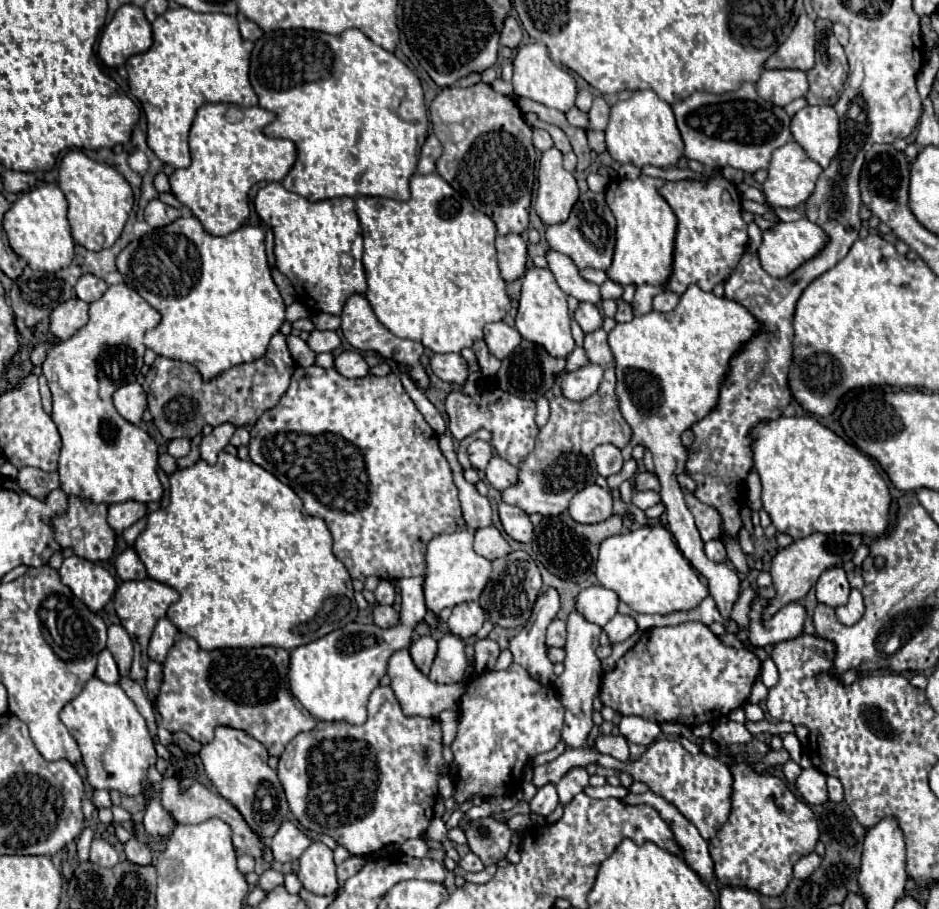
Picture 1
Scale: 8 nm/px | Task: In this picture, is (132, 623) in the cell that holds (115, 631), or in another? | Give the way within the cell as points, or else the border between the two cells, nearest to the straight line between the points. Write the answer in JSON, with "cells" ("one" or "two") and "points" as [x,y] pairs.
{"cells":"two","points":[[120,624],[129,634],[134,647],[134,657],[129,676]]}

